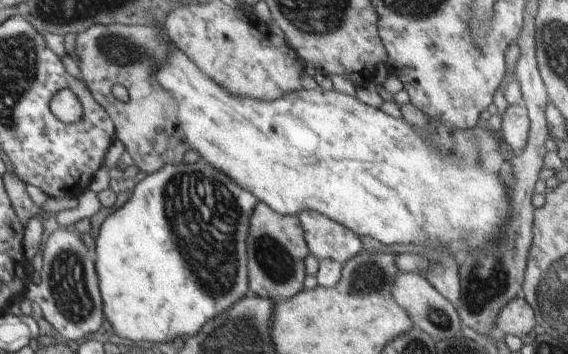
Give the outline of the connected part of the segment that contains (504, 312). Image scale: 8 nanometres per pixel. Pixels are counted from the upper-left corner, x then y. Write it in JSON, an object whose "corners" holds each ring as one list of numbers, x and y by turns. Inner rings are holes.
{"corners":[[520,295,510,299,499,311,495,318,495,330,504,335,512,334,526,338,526,334,534,328,534,314]]}

